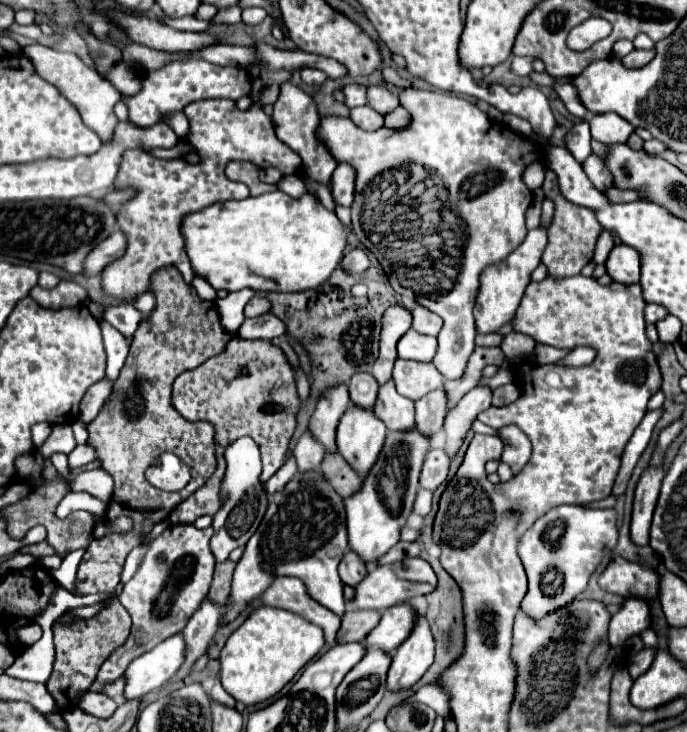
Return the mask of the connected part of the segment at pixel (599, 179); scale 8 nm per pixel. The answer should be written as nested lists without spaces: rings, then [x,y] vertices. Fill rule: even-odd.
[[[590,153],[590,157],[582,163],[582,169],[588,175],[588,179],[594,183],[596,189],[608,191],[610,187],[614,187],[612,173],[610,173],[610,169],[606,167],[606,163],[604,163],[604,159],[600,155]]]

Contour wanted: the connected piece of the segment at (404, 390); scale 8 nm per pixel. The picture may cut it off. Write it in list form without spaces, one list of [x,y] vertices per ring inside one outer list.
[[[396,359],[392,381],[400,395],[404,395],[412,401],[418,401],[426,393],[440,389],[444,383],[444,377],[432,363],[416,363],[416,361]]]

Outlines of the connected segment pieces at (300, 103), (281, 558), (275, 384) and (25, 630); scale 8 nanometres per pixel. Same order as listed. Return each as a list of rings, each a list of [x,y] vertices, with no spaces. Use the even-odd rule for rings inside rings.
[[[284,83],[284,85],[280,85],[280,97],[274,103],[272,121],[274,121],[276,137],[302,157],[302,167],[306,169],[304,171],[306,177],[312,179],[312,181],[328,185],[330,177],[332,177],[332,173],[334,173],[334,169],[338,165],[338,161],[332,157],[328,147],[316,135],[318,127],[320,127],[320,113],[318,113],[316,101],[310,95],[306,95],[300,87],[296,87],[292,83]]]
[[[318,471],[312,475],[294,475],[284,491],[270,499],[264,521],[246,543],[244,555],[234,571],[228,601],[220,615],[220,627],[232,623],[280,575],[302,579],[314,601],[336,615],[344,615],[346,601],[342,597],[342,583],[338,577],[338,563],[348,551],[344,515],[344,503],[328,491],[328,483],[320,479]]]
[[[232,339],[232,343],[228,343],[224,353],[176,377],[172,403],[176,411],[188,421],[204,419],[214,423],[218,469],[212,475],[212,479],[208,479],[208,483],[200,487],[200,491],[190,495],[186,501],[172,510],[169,515],[171,525],[193,524],[202,515],[214,517],[216,511],[222,507],[220,483],[226,473],[224,449],[228,447],[228,443],[240,437],[252,437],[256,441],[262,457],[262,473],[260,473],[262,483],[268,481],[288,461],[288,445],[296,429],[296,413],[300,409],[300,403],[296,393],[294,367],[286,359],[282,349],[272,345],[270,341]],[[272,407],[282,407],[282,411],[268,411]]]
[[[28,623],[24,627],[20,627],[16,631],[16,639],[20,643],[20,647],[28,647],[32,643],[36,643],[42,637],[42,627],[38,623]]]

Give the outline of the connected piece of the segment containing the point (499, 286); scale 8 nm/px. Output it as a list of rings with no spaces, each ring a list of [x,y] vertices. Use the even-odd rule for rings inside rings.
[[[540,227],[532,229],[532,231],[528,231],[524,243],[520,247],[516,247],[516,251],[512,251],[512,255],[508,255],[504,261],[494,263],[482,271],[480,289],[478,289],[476,307],[474,307],[474,319],[476,319],[478,333],[494,333],[496,329],[506,325],[514,317],[514,313],[520,305],[520,299],[524,295],[524,289],[530,283],[530,275],[540,263],[546,241],[548,241],[548,237],[546,237],[544,229],[540,229]]]

